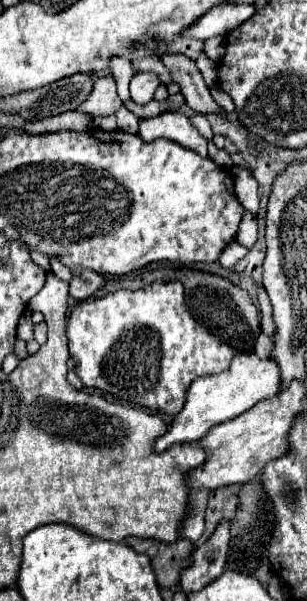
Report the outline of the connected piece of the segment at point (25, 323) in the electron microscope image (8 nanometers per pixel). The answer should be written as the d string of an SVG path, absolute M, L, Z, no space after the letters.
M26 311L26 315L22 315L22 319L20 319L18 339L24 339L24 341L32 341L32 339L34 339L34 335L32 335L34 323L32 323L32 319L30 319L30 313L32 313L32 311Z

